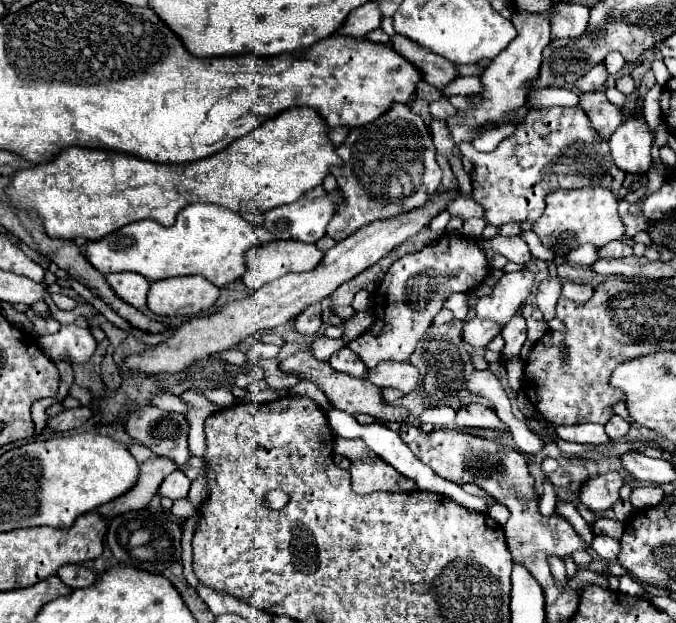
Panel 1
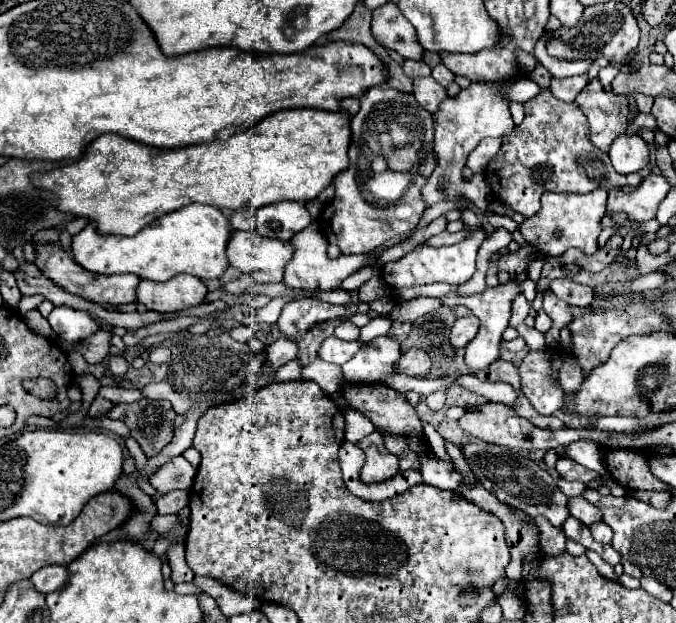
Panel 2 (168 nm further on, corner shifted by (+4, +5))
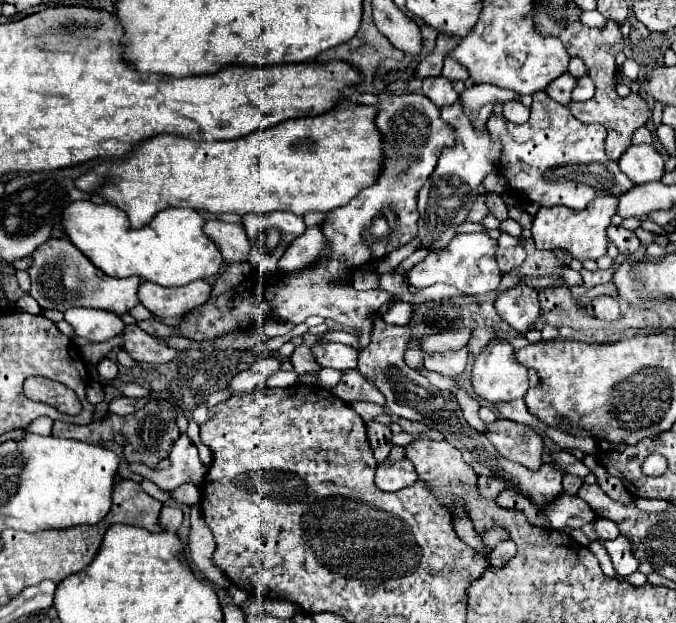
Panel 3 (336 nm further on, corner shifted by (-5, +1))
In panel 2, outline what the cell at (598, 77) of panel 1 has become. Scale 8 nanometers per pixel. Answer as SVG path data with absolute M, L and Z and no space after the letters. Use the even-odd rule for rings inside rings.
M582 73L582 75L574 75L574 77L568 77L568 79L552 79L550 83L550 91L554 93L554 97L562 99L562 101L574 101L576 95L586 87L588 83L588 75Z

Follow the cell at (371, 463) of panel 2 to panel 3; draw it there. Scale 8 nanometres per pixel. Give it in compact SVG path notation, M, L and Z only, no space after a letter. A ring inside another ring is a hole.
M393 447L389 459L377 467L375 485L383 491L399 491L417 481L417 471L413 463L405 457L405 447Z

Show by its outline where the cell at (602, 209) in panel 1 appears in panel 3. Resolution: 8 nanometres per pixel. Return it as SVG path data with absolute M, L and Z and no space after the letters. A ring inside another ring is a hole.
M597 197L585 211L573 211L565 205L557 207L541 207L533 219L531 233L533 243L541 251L553 251L553 249L569 249L573 259L597 261L607 253L607 235L605 229L611 223L611 217L617 211L617 197Z

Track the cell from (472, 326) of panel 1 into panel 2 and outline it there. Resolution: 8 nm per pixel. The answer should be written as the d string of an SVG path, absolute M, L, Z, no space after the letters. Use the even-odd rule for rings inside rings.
M466 315L466 317L460 317L456 319L452 331L450 331L450 341L454 347L466 347L474 337L476 337L476 331L478 331L478 319L474 315Z

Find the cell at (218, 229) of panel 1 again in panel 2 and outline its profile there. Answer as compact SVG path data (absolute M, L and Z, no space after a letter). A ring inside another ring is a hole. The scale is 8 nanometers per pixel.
M190 203L180 211L160 217L156 223L144 227L134 237L98 235L96 223L88 223L72 237L74 261L92 273L134 273L140 279L168 281L172 275L188 273L198 279L218 279L228 269L226 247L234 227L220 209L200 203Z

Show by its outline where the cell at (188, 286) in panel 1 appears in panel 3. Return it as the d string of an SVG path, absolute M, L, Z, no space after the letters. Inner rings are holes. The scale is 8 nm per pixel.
M145 281L139 285L139 301L155 317L181 317L195 307L207 303L211 295L211 285L207 281L193 281L181 287L161 287L157 283Z

